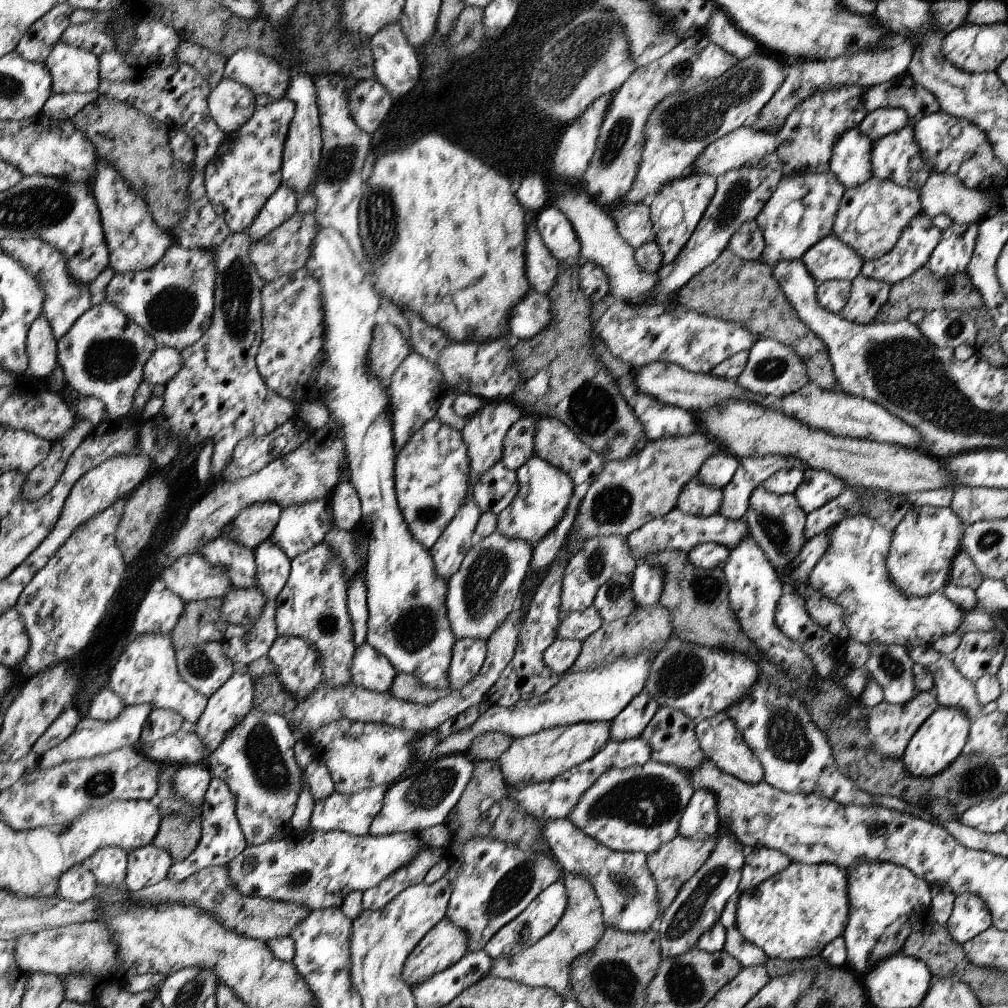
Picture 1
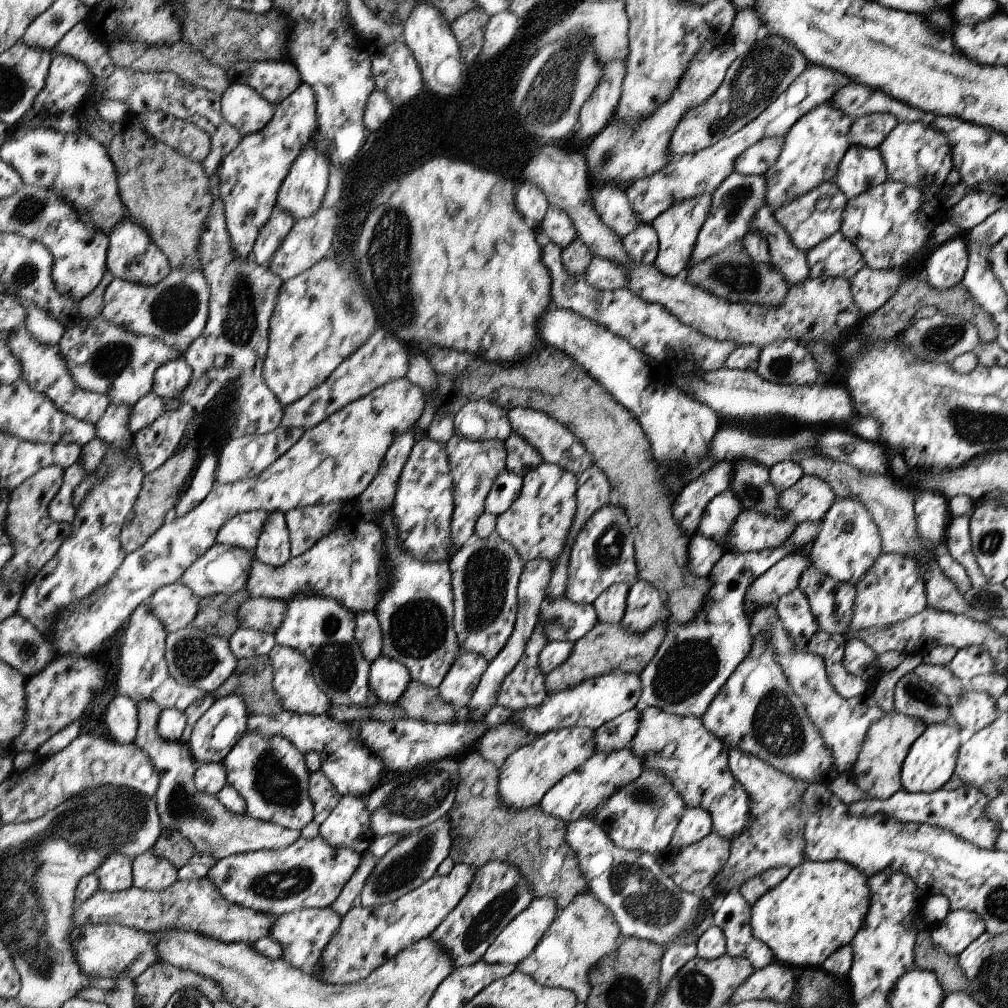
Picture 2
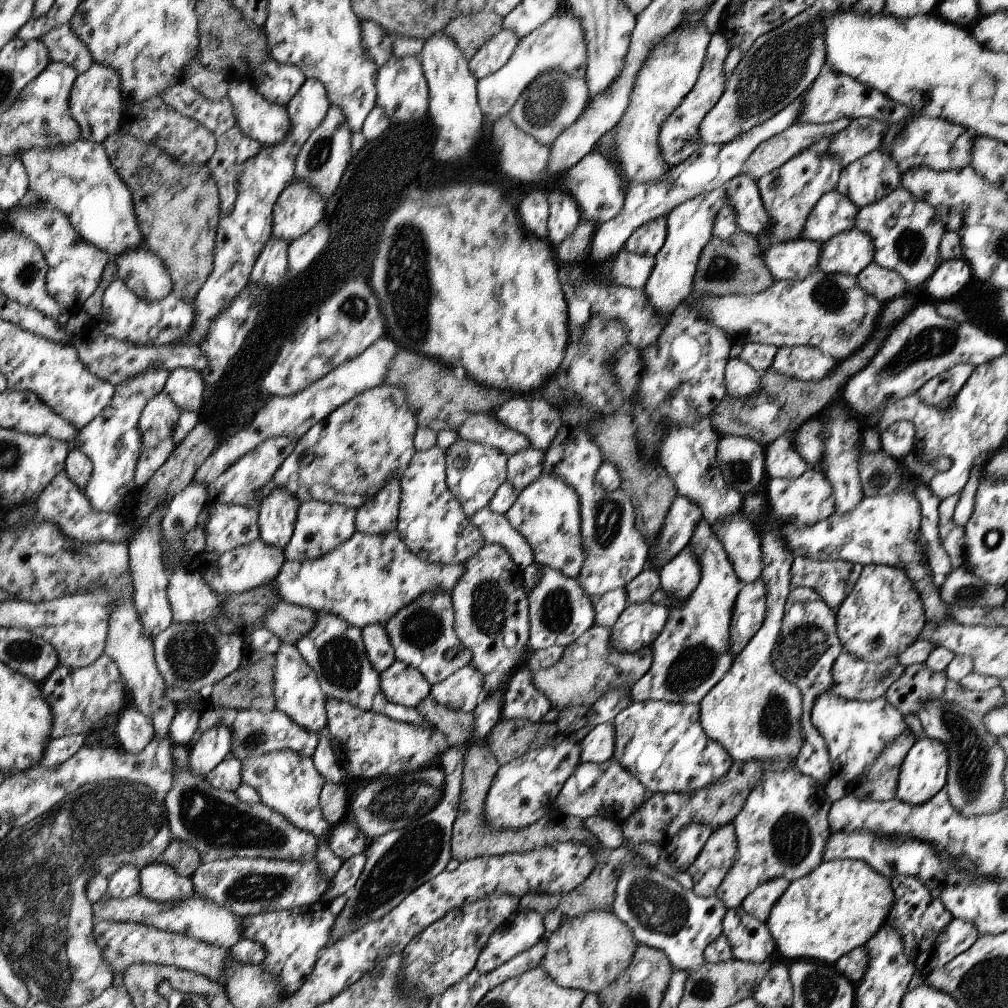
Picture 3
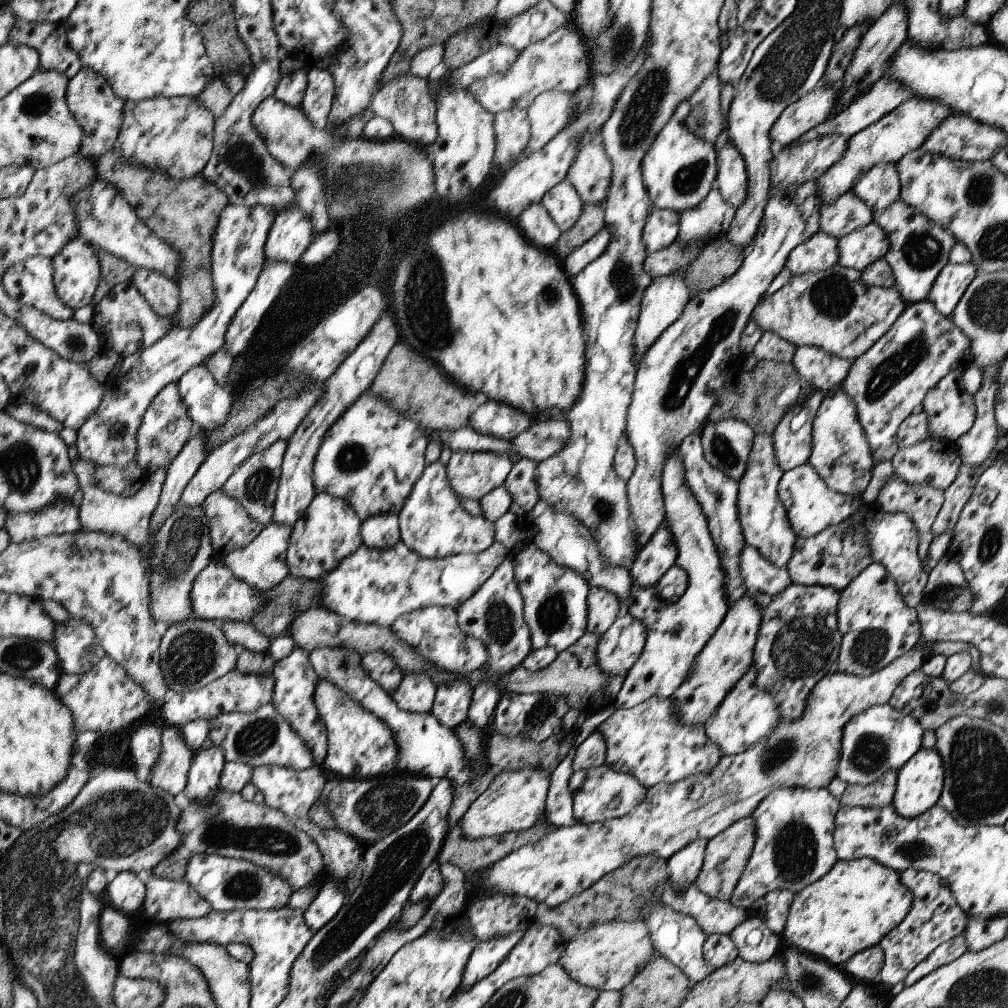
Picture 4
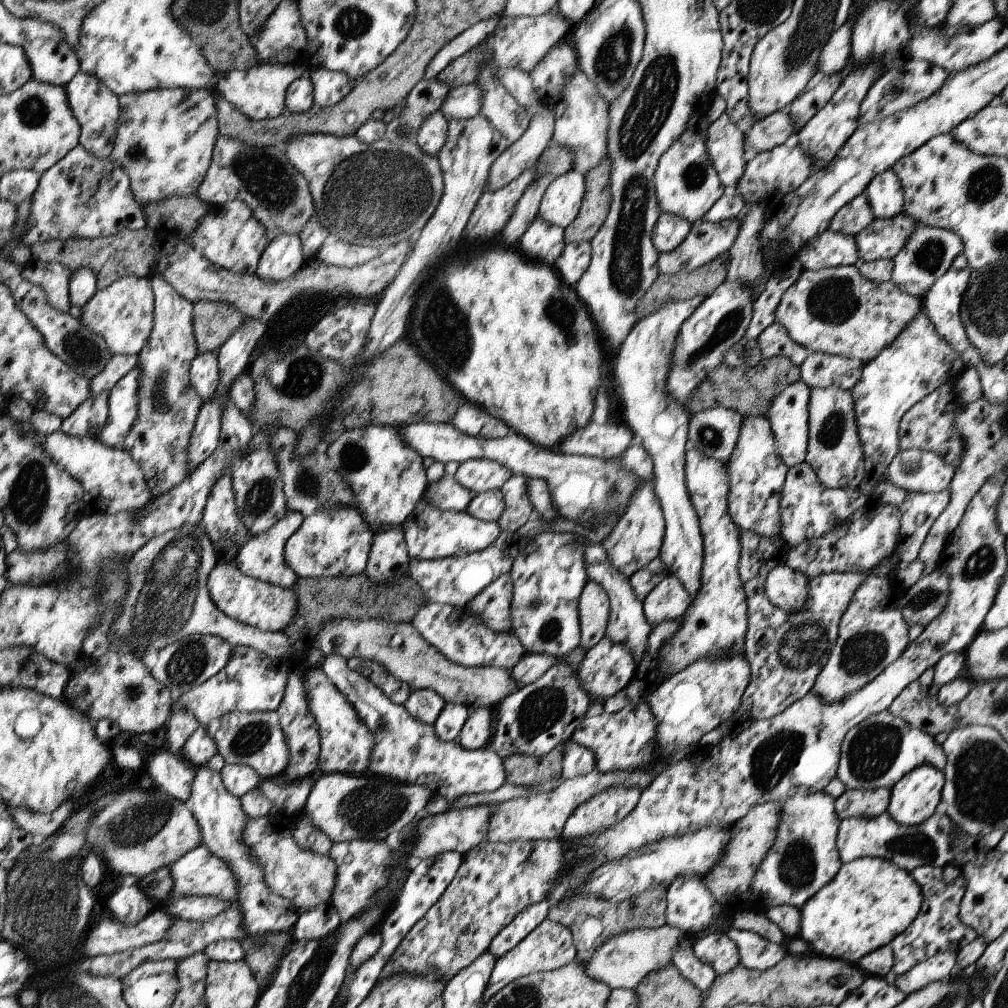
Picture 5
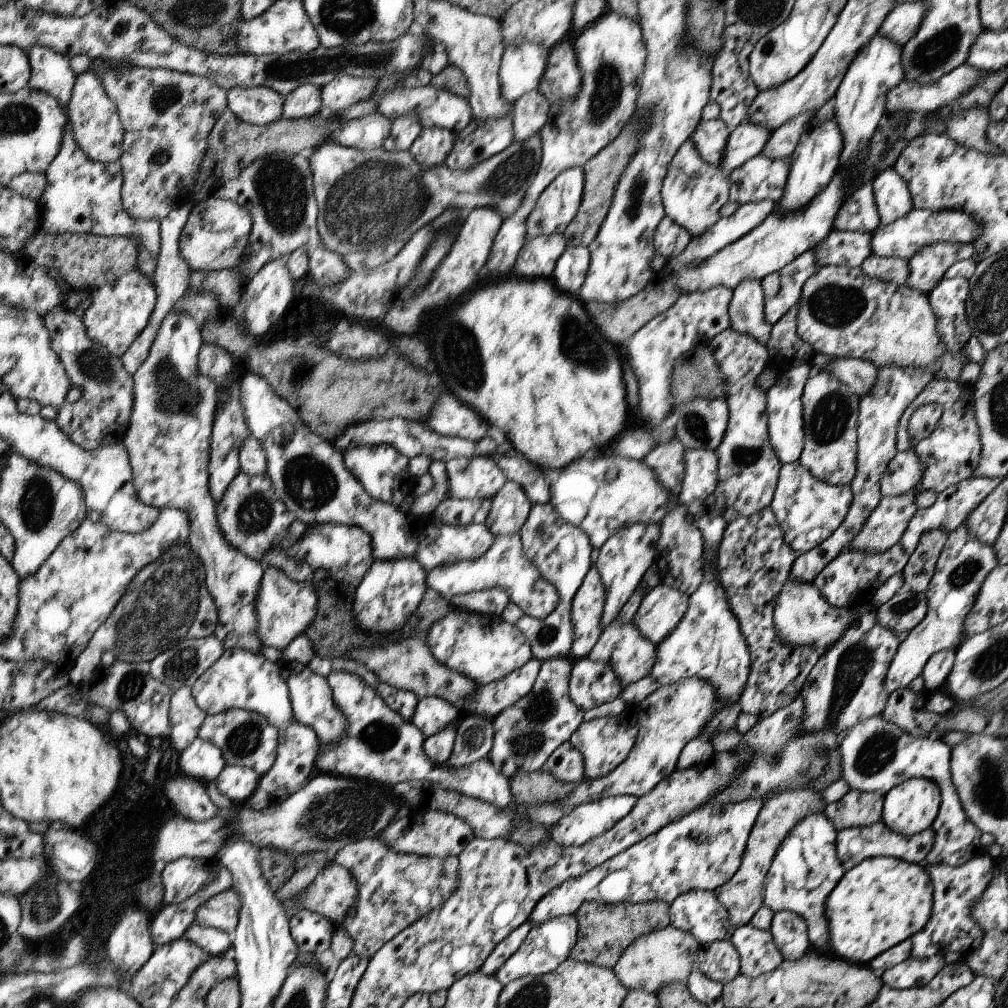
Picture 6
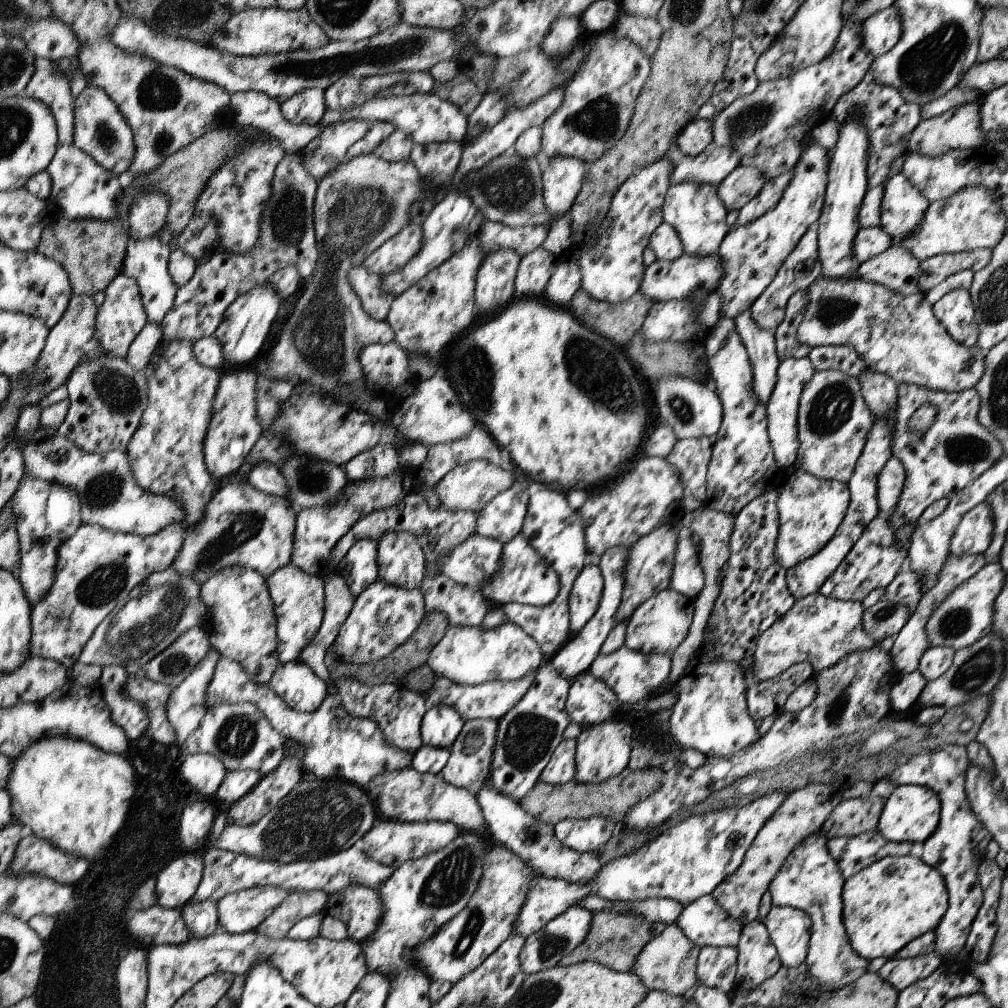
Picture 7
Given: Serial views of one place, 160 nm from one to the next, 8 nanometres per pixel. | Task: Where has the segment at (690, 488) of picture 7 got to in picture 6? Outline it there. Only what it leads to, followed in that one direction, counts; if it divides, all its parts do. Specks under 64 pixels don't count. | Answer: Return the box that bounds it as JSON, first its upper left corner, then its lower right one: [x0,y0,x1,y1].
[643,437,685,493]

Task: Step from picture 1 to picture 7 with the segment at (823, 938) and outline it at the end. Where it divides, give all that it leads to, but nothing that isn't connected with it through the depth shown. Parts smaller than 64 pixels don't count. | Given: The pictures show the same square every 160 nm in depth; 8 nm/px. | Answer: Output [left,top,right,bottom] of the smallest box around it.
[843,855,949,962]

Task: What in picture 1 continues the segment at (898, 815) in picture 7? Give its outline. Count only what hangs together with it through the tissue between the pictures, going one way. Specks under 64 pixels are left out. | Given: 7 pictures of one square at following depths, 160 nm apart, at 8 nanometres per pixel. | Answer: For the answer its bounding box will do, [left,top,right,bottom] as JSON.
[901,706,970,778]

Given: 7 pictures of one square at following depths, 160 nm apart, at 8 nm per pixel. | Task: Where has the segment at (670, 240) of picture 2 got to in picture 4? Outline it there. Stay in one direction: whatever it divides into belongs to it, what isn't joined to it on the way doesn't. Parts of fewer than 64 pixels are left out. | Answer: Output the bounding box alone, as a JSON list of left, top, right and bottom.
[633,185,737,366]

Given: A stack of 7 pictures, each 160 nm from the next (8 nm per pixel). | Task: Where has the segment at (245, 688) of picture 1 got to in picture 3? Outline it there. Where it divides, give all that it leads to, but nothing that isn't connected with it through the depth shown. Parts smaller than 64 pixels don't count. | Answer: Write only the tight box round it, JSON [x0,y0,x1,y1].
[189,725,231,780]

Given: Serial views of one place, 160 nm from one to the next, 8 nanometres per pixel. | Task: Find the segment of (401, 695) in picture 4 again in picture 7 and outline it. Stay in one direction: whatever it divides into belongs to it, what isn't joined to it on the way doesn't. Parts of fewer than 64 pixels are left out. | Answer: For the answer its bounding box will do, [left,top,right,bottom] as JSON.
[421,705,464,752]

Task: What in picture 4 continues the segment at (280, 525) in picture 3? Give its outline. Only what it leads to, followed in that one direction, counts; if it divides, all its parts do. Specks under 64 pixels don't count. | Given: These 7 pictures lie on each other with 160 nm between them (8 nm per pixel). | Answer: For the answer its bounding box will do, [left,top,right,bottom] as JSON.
[273,313,400,528]

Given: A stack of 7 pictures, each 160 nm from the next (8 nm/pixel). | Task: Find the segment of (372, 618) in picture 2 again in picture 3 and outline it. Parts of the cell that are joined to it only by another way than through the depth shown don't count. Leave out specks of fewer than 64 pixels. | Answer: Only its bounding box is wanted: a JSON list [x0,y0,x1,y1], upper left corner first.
[362,623,397,675]

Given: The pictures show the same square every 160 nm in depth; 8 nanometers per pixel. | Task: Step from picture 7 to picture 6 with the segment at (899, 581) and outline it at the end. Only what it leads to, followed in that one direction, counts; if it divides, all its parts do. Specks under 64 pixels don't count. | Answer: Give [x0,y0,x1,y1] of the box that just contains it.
[902,531,947,593]

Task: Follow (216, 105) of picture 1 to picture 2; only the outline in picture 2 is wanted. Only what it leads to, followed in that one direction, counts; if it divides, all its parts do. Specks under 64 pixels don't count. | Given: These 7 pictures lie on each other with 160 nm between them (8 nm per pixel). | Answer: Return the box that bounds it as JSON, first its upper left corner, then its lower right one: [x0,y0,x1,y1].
[221,81,275,137]

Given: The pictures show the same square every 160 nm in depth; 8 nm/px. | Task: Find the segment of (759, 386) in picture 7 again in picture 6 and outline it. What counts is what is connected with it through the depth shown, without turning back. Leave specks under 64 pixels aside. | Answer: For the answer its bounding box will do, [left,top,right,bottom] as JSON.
[729,279,773,346]

